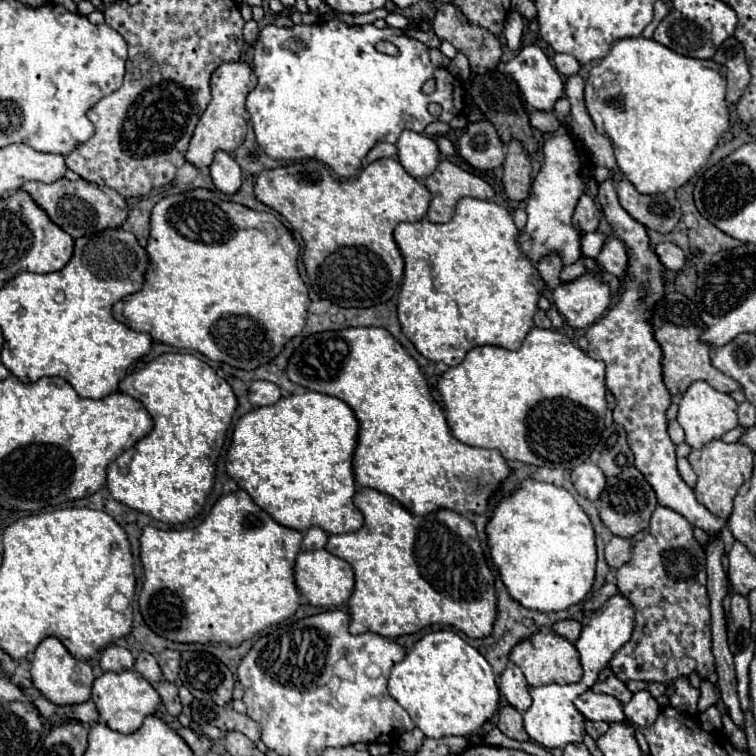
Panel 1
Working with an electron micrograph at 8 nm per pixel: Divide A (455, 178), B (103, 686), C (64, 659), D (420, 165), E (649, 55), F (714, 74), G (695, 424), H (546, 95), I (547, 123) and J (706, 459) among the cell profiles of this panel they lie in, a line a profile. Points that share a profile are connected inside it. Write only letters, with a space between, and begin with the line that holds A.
A
B
C
D
E F
G
H
I
J

